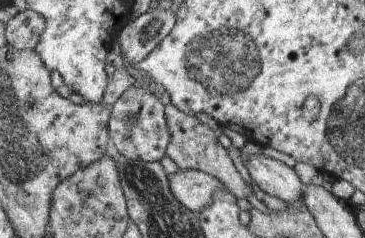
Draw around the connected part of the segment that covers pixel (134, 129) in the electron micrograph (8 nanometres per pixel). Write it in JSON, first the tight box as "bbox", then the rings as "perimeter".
{"bbox":[109,87,171,163],"perimeter":[[[128,87],[110,112],[109,138],[120,155],[144,163],[160,162],[167,155],[171,136],[165,119],[165,106],[155,94],[142,87]]]}

